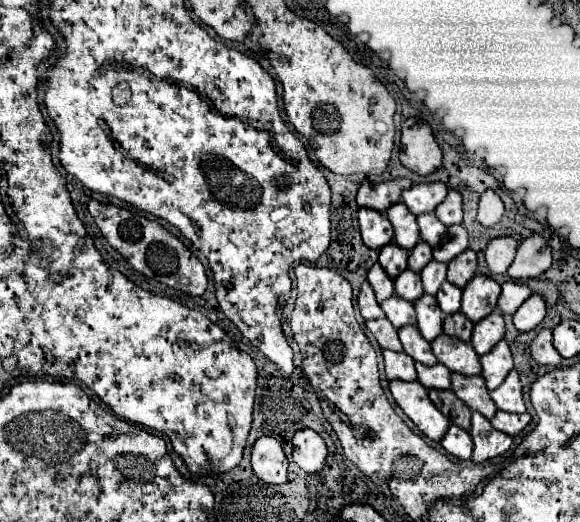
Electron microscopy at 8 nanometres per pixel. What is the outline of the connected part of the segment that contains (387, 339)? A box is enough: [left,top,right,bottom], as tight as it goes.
[366,318,402,352]

